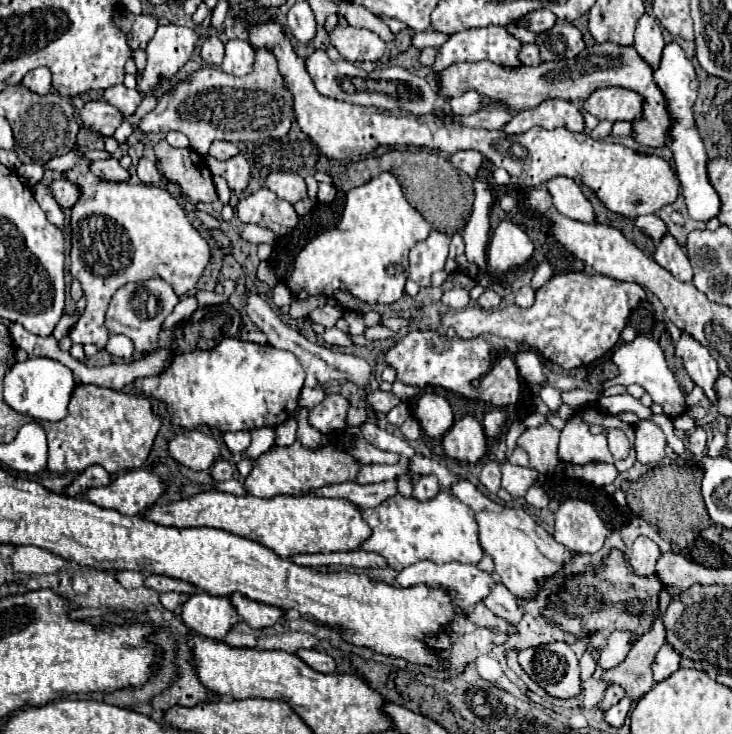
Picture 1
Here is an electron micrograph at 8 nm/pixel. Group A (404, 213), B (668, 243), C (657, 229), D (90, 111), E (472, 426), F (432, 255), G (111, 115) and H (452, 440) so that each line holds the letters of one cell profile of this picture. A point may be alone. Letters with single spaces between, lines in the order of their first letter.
A
B
C
D G
E H
F

